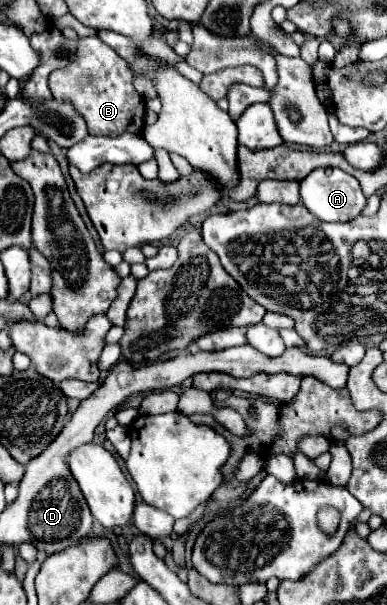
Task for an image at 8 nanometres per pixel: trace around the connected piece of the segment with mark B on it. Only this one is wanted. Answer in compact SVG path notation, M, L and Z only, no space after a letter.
M97 36L79 38L75 58L65 68L51 72L51 76L49 76L49 88L51 88L53 96L59 102L73 104L73 108L87 122L87 132L93 134L93 136L111 136L111 138L115 138L115 136L121 136L125 132L129 132L129 134L141 134L143 128L145 128L145 122L143 122L143 118L145 118L143 96L133 86L133 74L129 72L127 62L111 46L103 44Z

